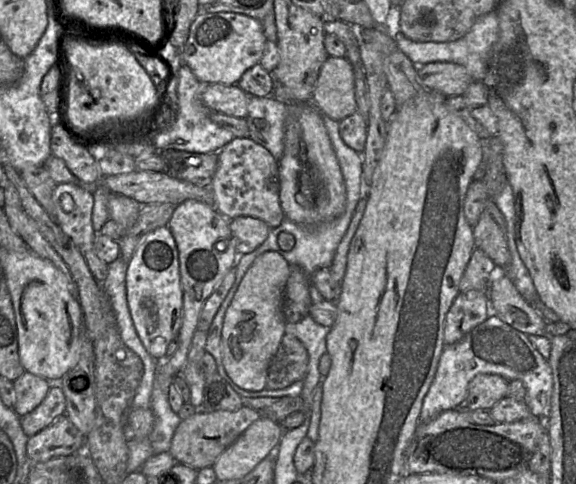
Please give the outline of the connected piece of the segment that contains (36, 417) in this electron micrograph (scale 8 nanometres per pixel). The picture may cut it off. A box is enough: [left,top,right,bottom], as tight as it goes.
[20,385,66,437]

